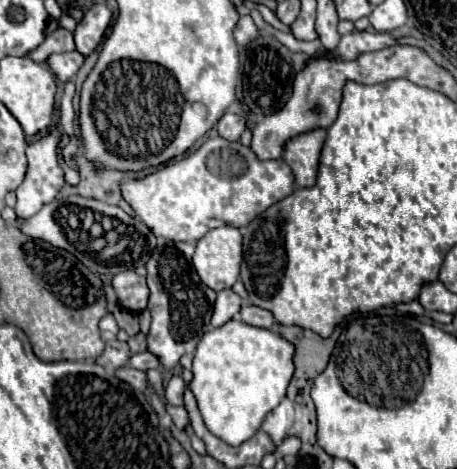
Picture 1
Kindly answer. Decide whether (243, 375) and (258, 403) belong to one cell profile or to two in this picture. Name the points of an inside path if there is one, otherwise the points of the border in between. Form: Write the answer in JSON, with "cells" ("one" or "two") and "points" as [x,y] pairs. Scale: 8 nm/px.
{"cells":"one","points":[[254,388]]}

